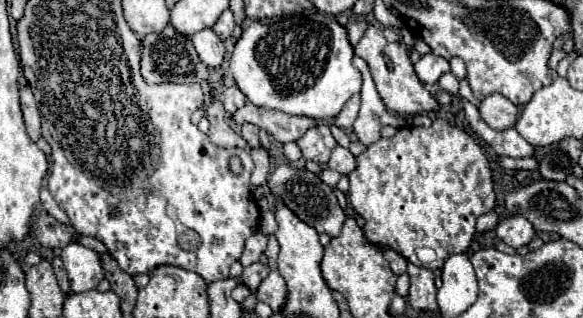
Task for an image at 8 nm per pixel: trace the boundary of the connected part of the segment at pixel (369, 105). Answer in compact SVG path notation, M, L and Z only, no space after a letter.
M354 57L354 65L362 71L364 75L364 85L362 85L362 107L360 107L360 113L358 113L358 119L354 121L354 133L358 135L358 139L368 147L372 145L374 141L380 139L380 129L384 125L391 125L397 129L405 127L407 125L403 118L393 116L386 105L382 103L376 87L374 87L374 81L370 77L370 71L366 67L366 63L360 59L360 57Z

